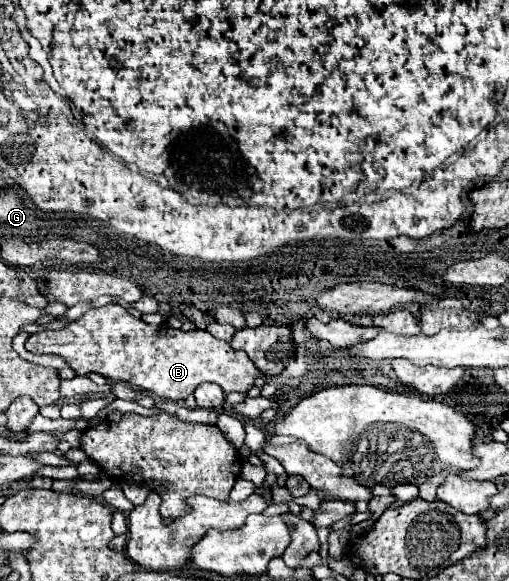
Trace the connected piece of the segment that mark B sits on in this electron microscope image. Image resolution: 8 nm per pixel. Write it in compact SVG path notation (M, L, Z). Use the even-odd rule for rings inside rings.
M119 304L87 310L77 322L61 330L31 334L25 348L35 354L63 356L79 376L97 372L167 400L183 400L203 382L219 384L225 397L229 392L247 392L253 386L253 378L261 374L245 352L231 348L225 340L213 338L207 330L183 332L169 324L151 326L131 316L127 308Z

